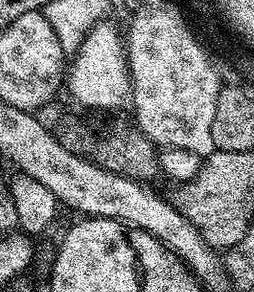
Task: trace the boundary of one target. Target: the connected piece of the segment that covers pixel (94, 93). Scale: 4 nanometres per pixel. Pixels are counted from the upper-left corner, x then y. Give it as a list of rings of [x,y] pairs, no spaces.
[[[101,21],[90,28],[80,48],[71,56],[66,71],[66,91],[84,107],[97,107],[100,111],[112,111],[129,102],[132,94],[132,76],[128,74],[126,39],[114,24]]]

